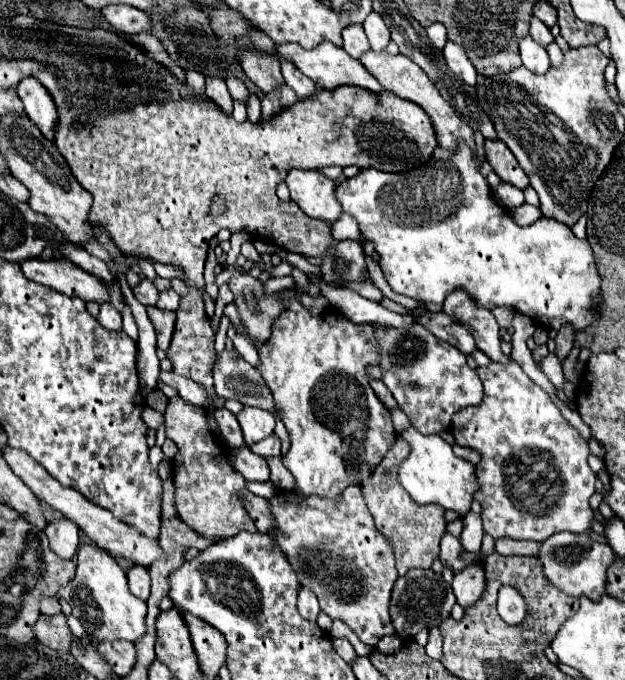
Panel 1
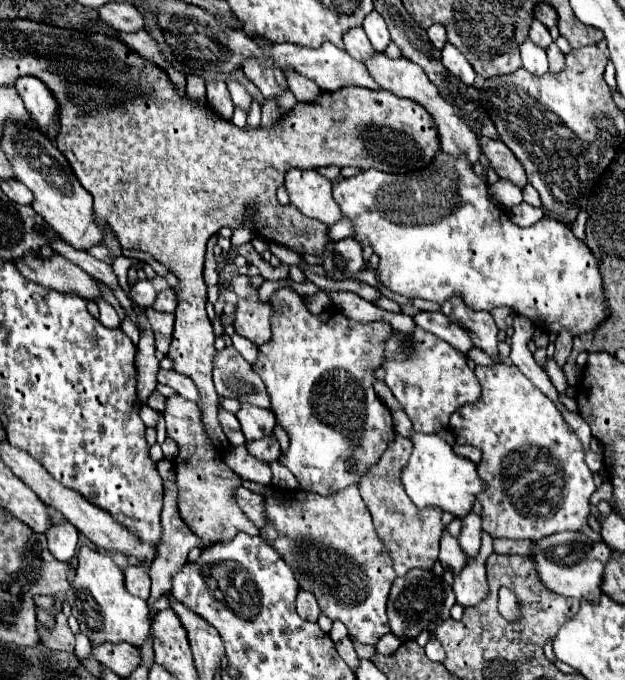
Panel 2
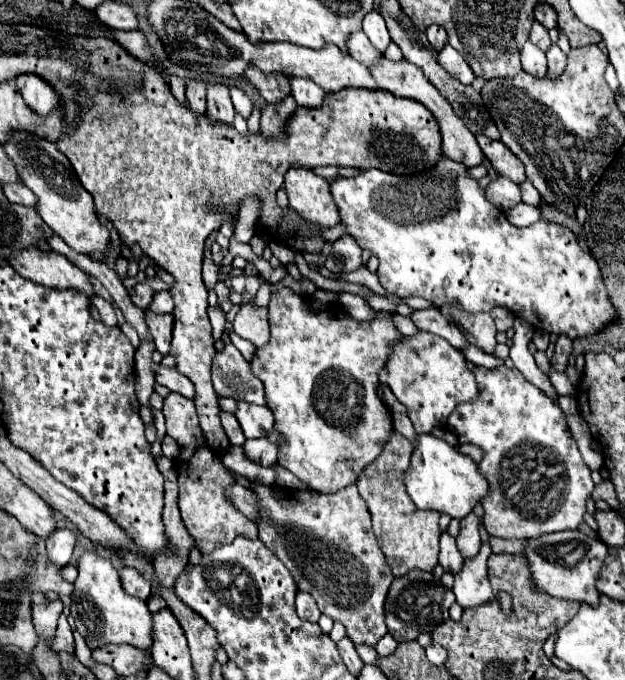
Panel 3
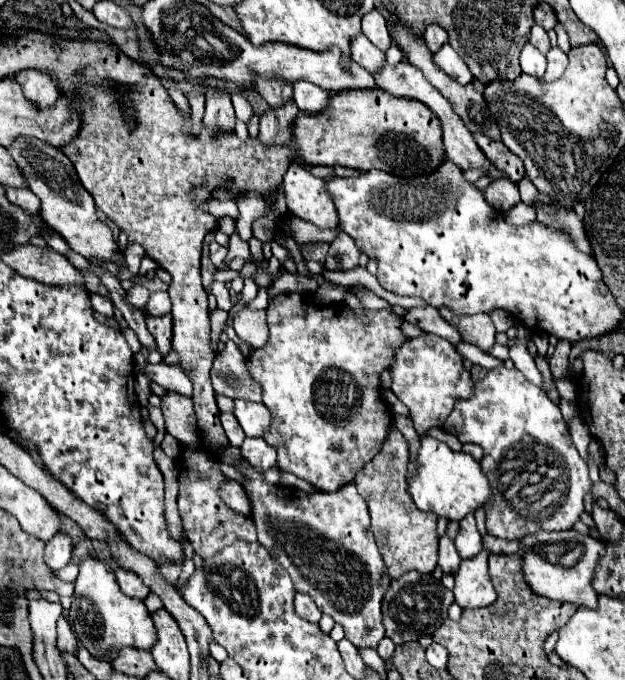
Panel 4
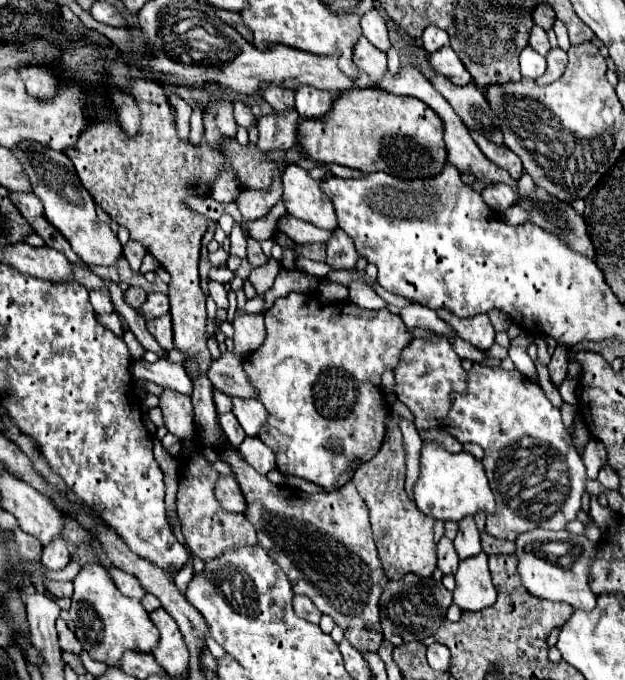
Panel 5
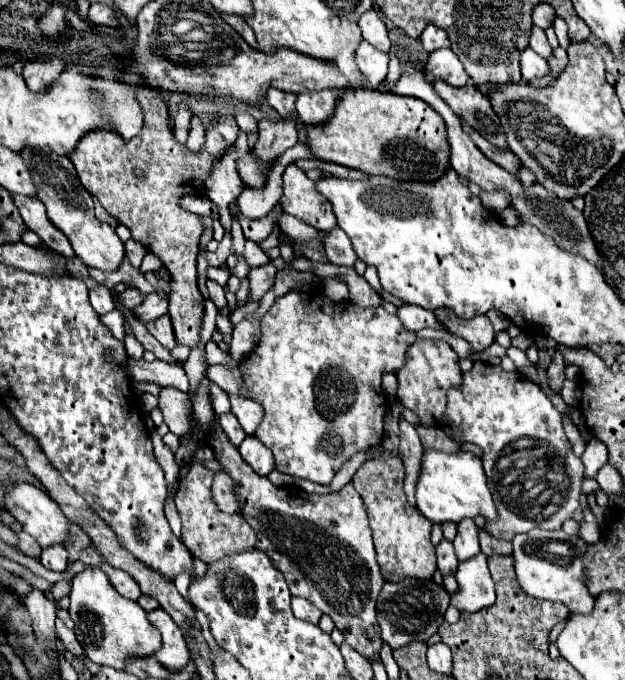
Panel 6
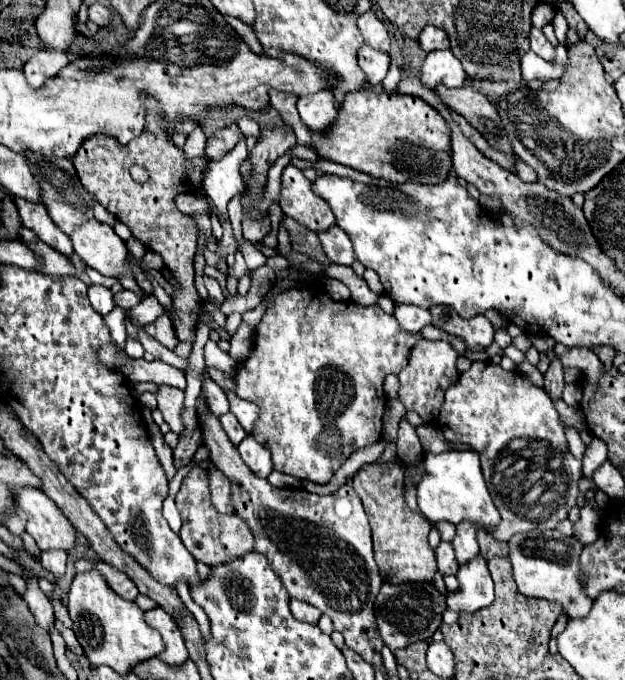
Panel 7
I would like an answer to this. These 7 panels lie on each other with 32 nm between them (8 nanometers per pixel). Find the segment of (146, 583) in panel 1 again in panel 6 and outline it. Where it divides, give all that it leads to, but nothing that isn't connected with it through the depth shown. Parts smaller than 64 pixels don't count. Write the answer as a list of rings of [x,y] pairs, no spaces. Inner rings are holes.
[[[100,564],[100,568],[108,574],[112,586],[114,586],[122,596],[126,596],[126,598],[130,598],[130,600],[138,600],[138,598],[142,596],[142,590],[140,590],[138,582],[136,582],[130,574],[126,574],[126,572],[118,570],[118,568],[112,568],[110,564]]]

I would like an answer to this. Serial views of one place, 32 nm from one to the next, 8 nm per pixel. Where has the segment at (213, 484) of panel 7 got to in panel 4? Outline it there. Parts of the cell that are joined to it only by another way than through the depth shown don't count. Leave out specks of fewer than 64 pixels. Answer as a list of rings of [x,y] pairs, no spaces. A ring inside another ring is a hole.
[[[228,480],[224,484],[224,488],[220,488],[220,496],[222,500],[236,512],[244,514],[244,516],[252,516],[252,500],[250,494],[244,490],[244,486],[240,486],[236,480]]]

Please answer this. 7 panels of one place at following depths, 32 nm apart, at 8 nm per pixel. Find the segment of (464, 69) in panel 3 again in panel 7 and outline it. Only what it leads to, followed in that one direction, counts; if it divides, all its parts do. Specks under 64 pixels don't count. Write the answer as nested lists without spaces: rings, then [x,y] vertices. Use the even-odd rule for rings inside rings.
[[[436,50],[430,52],[422,64],[422,80],[428,88],[436,84],[444,84],[448,88],[460,88],[466,84],[468,74],[464,72],[460,60],[452,54],[452,50]]]

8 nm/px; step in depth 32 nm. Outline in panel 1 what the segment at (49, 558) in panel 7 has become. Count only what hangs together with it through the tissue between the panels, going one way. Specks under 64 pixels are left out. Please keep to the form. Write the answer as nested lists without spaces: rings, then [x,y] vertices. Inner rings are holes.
[[[58,518],[54,522],[48,522],[44,528],[44,534],[50,540],[50,548],[62,556],[72,558],[78,550],[78,526],[70,518]]]

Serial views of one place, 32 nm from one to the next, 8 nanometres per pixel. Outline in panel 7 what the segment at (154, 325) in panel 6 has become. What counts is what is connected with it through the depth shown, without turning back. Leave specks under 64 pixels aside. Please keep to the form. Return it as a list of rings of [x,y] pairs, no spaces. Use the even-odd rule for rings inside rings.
[[[164,314],[164,316],[160,316],[156,322],[148,324],[148,326],[146,326],[146,332],[148,332],[150,336],[154,336],[160,344],[164,344],[164,346],[170,348],[170,350],[174,350],[174,346],[178,344],[168,314]]]

